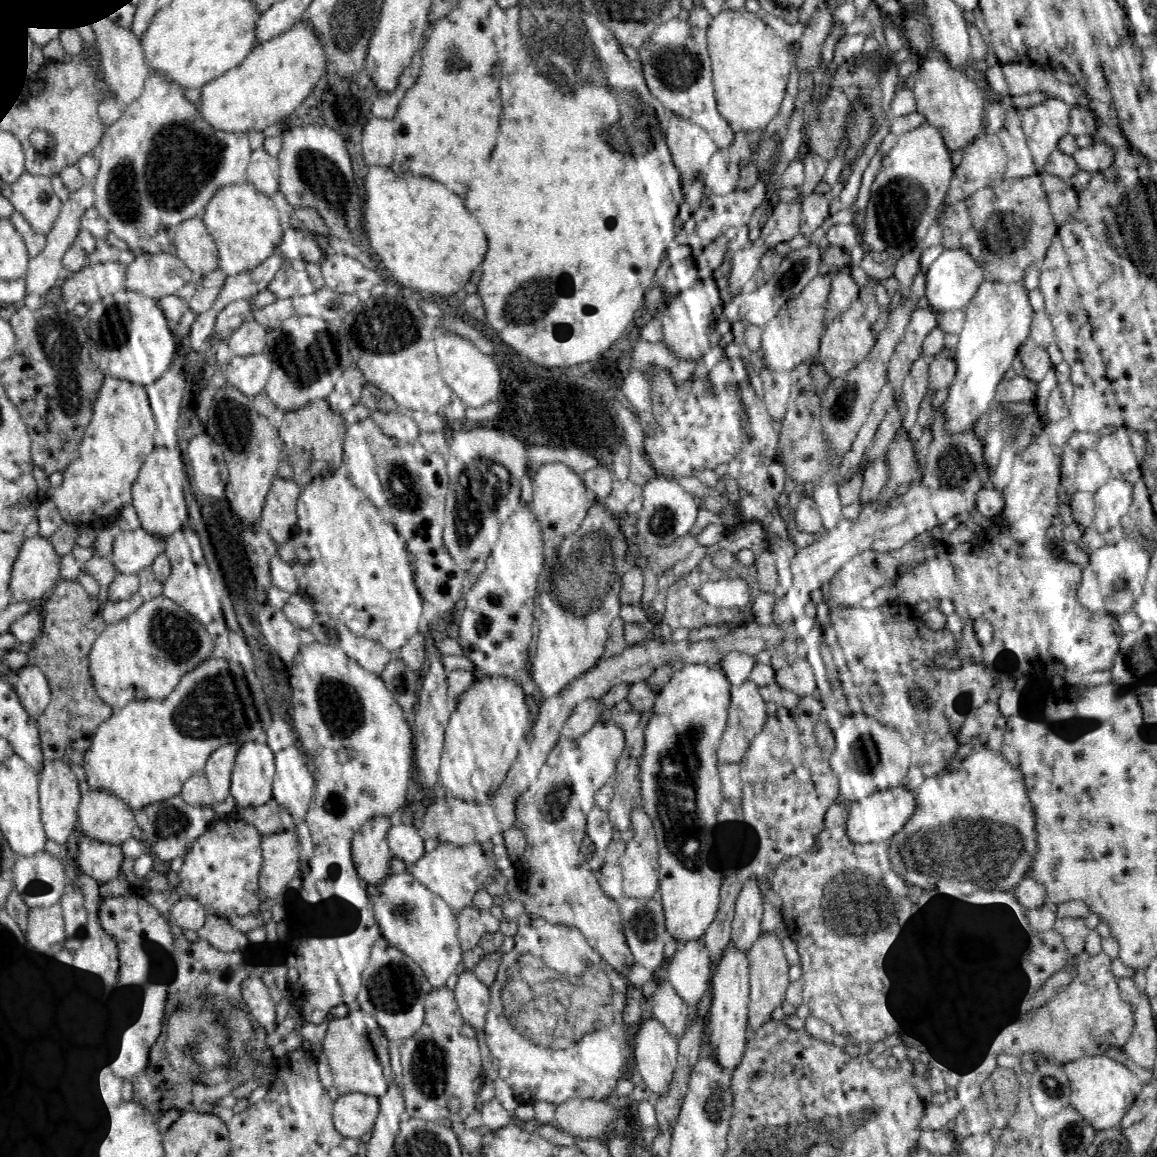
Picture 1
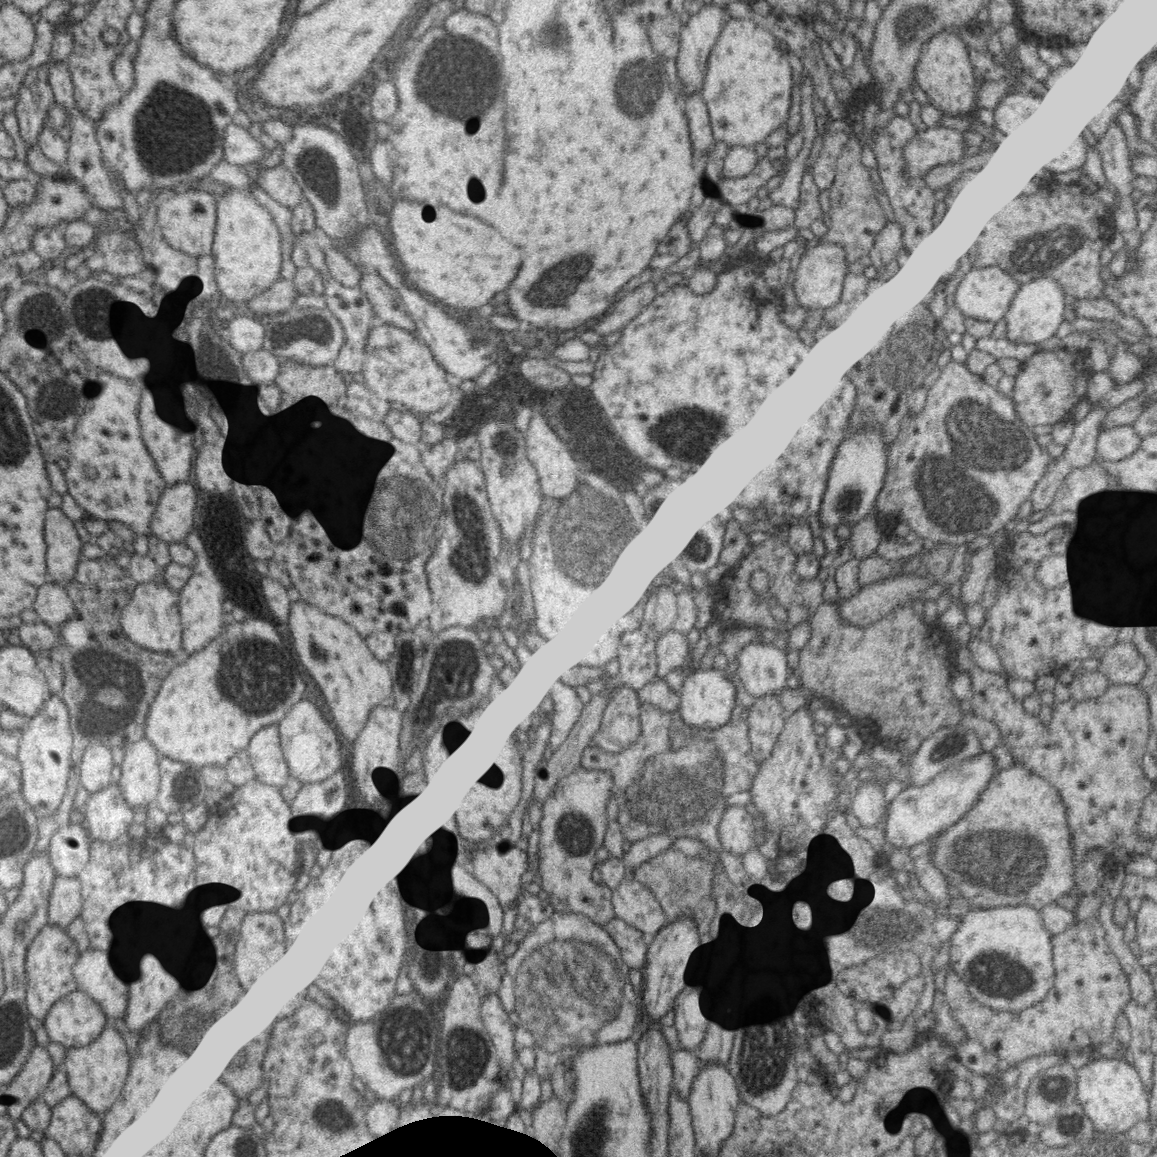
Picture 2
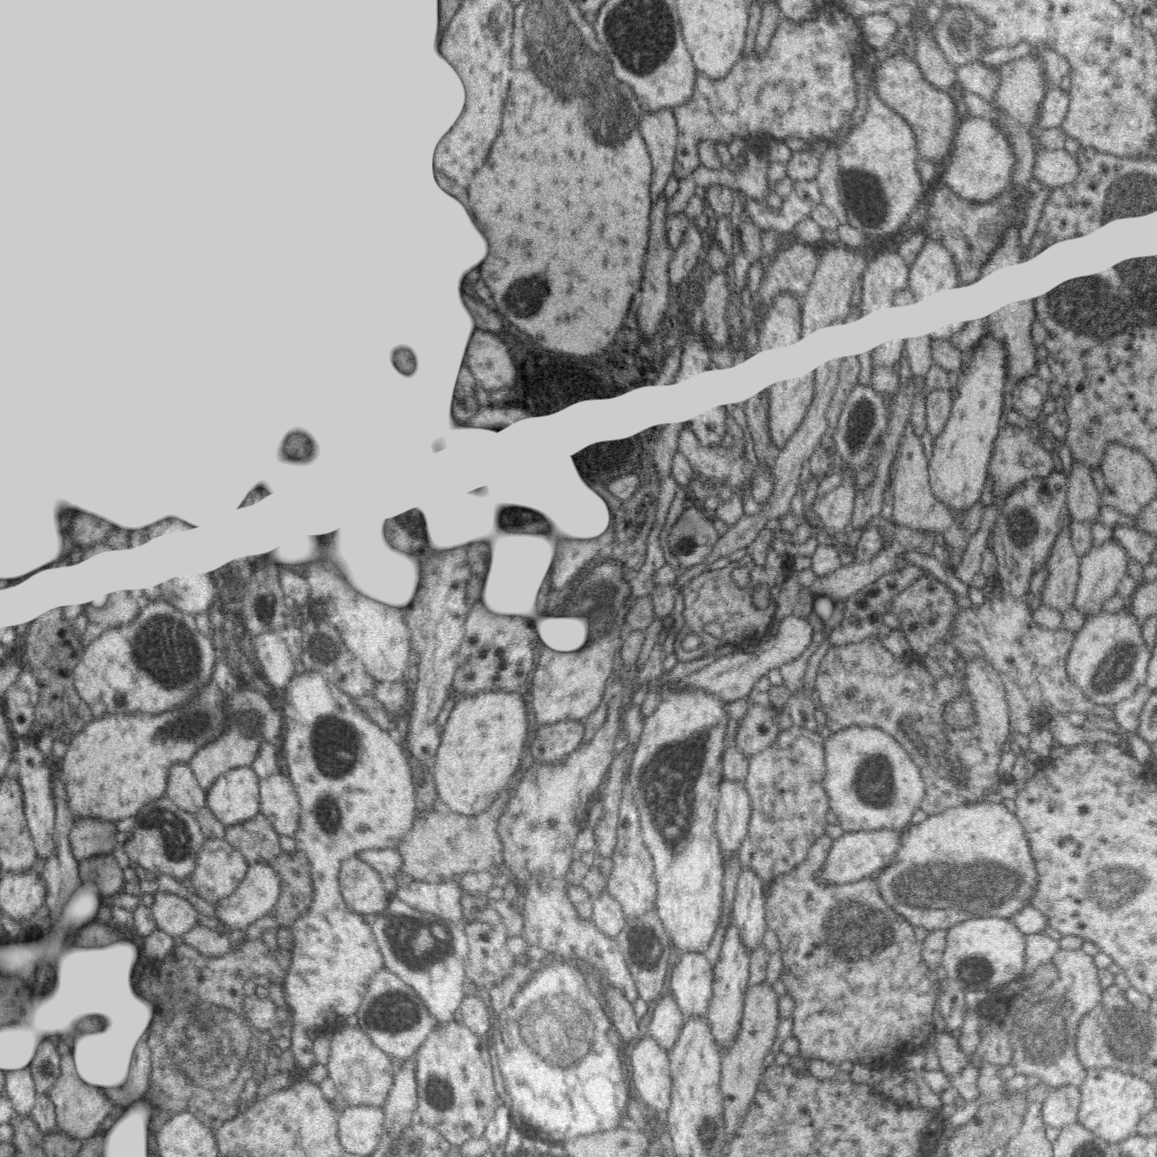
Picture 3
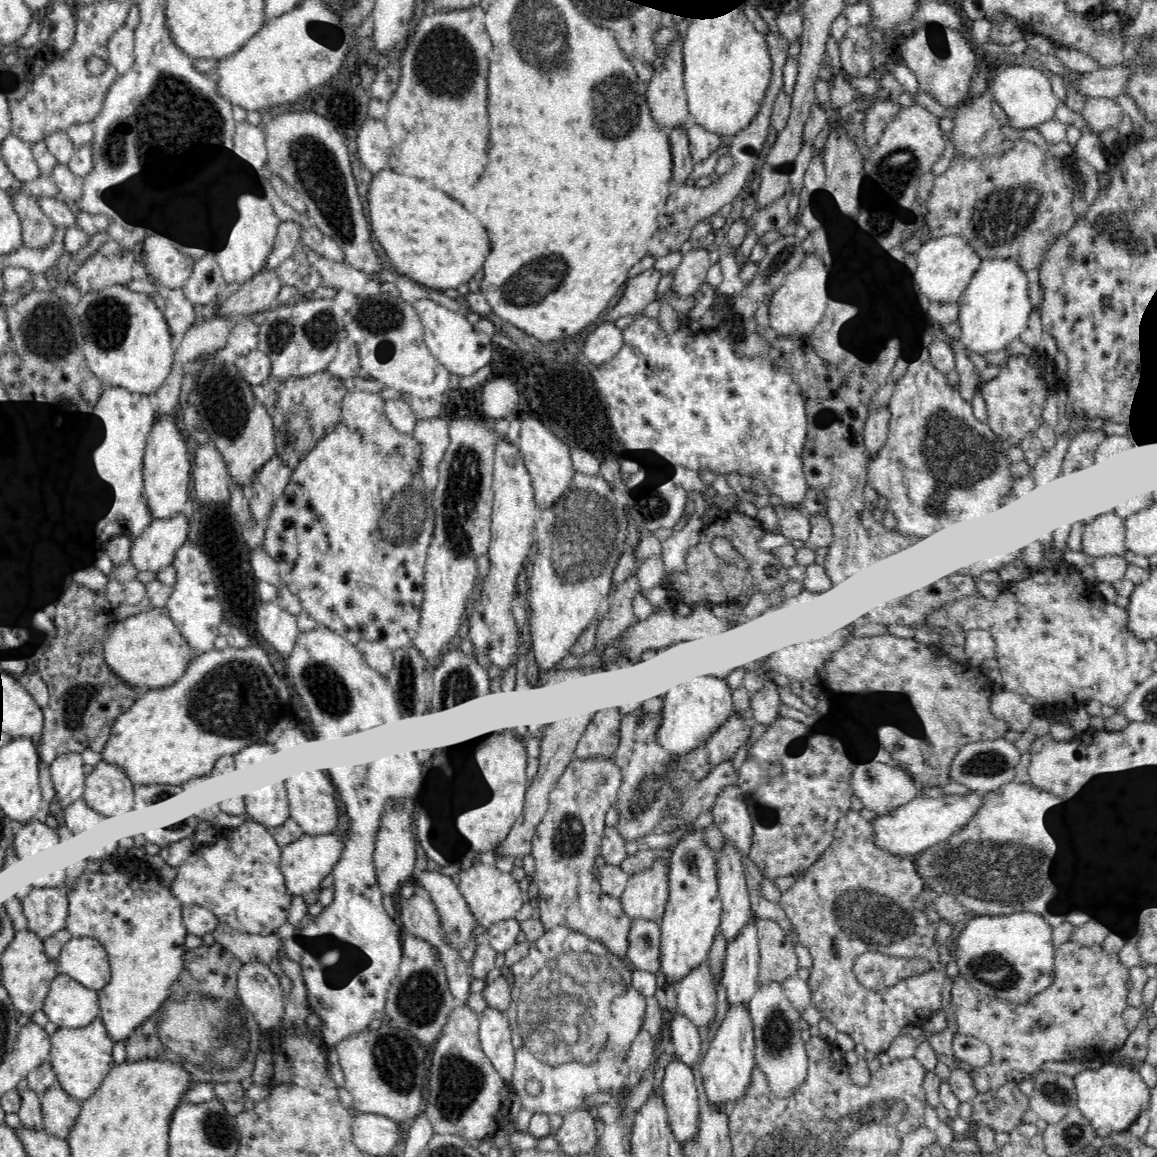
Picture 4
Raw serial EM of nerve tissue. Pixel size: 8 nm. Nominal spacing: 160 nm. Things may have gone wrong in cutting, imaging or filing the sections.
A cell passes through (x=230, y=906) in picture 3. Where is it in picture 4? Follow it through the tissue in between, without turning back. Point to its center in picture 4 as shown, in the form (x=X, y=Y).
(x=303, y=865)

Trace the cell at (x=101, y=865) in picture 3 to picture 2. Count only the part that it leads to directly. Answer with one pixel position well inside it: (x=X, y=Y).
(x=108, y=818)

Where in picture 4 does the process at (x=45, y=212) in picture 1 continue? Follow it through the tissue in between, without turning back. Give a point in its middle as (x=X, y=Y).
(x=19, y=156)

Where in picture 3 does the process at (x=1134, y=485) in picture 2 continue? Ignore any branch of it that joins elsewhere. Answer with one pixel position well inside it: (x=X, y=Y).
(x=1101, y=571)

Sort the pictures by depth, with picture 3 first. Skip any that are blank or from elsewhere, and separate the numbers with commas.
3, 1, 4, 2

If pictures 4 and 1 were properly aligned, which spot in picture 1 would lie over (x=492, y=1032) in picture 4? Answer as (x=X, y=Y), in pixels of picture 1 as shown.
(x=471, y=1008)

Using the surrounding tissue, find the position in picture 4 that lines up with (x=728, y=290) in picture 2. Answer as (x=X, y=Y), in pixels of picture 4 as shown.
(x=720, y=297)

